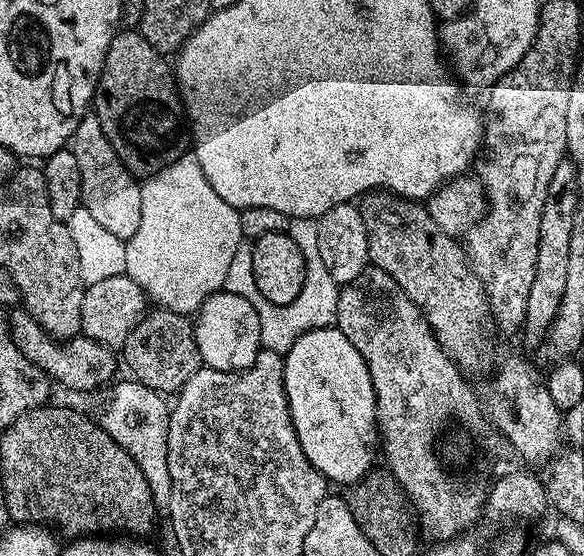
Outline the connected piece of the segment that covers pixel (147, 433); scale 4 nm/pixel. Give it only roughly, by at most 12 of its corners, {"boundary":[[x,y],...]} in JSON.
{"boundary":[[119,383],[99,424],[139,464],[158,508],[171,500],[171,406]]}

